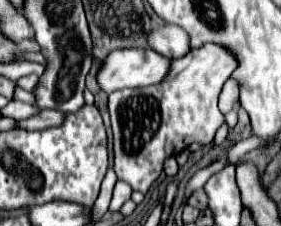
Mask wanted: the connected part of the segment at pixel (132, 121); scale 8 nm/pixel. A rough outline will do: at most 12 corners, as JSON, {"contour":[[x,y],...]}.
{"contour":[[215,43],[171,77],[109,95],[117,179],[147,193],[163,161],[209,145],[237,69]]}

